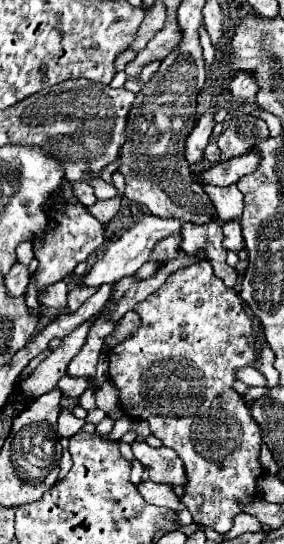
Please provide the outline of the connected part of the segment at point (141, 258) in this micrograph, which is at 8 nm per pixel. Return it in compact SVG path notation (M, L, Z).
M147 214L143 220L139 220L131 230L127 230L117 242L111 242L103 254L103 258L87 272L87 276L81 278L83 284L89 284L89 286L101 286L101 284L111 284L111 282L117 282L119 278L123 276L131 276L135 274L151 256L153 252L153 246L171 236L171 234L179 234L181 232L181 222L177 218L159 218L159 216L153 216L153 214Z

